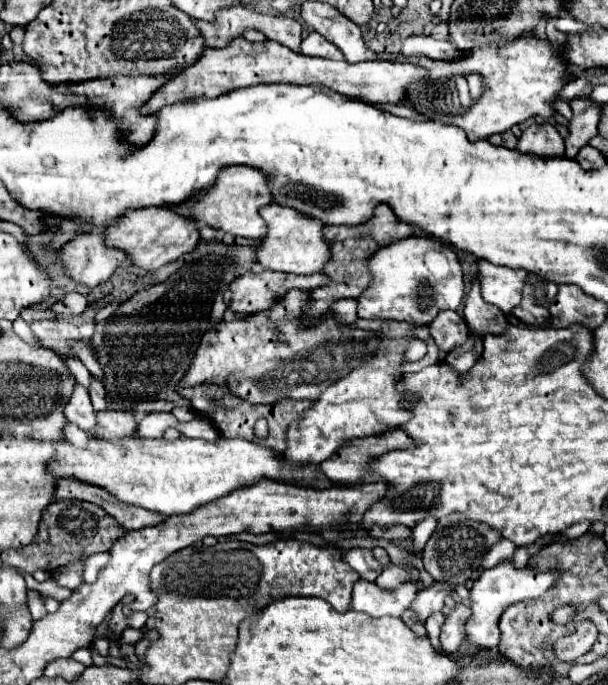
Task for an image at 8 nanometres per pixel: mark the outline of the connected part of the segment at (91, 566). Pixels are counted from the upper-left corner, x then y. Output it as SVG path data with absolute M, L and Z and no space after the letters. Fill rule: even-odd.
M98 553L92 556L89 556L86 559L84 566L83 579L84 582L94 583L97 580L98 572L101 567L104 567L106 563L110 561L110 553Z

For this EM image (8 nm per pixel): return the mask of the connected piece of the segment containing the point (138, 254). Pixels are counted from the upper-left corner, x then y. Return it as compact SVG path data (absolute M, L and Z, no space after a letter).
M150 207L150 209L136 209L122 215L118 225L104 229L106 241L112 247L118 247L130 253L134 265L154 271L170 261L176 261L184 253L190 253L200 243L200 233L196 229L196 221L184 215L174 213L168 207Z

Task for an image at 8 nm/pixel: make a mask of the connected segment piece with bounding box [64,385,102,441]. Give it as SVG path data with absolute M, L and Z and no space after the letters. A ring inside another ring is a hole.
M76 385L76 389L74 389L64 413L66 413L66 419L70 423L76 423L82 431L86 431L86 435L90 439L102 441L102 437L98 437L94 433L94 429L96 429L96 413L92 409L90 395L88 395L88 391L82 385Z

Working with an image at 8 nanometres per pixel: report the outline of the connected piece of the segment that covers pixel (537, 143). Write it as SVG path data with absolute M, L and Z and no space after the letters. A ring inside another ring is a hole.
M540 123L528 127L516 147L520 153L538 153L540 157L562 157L564 141L554 125Z

